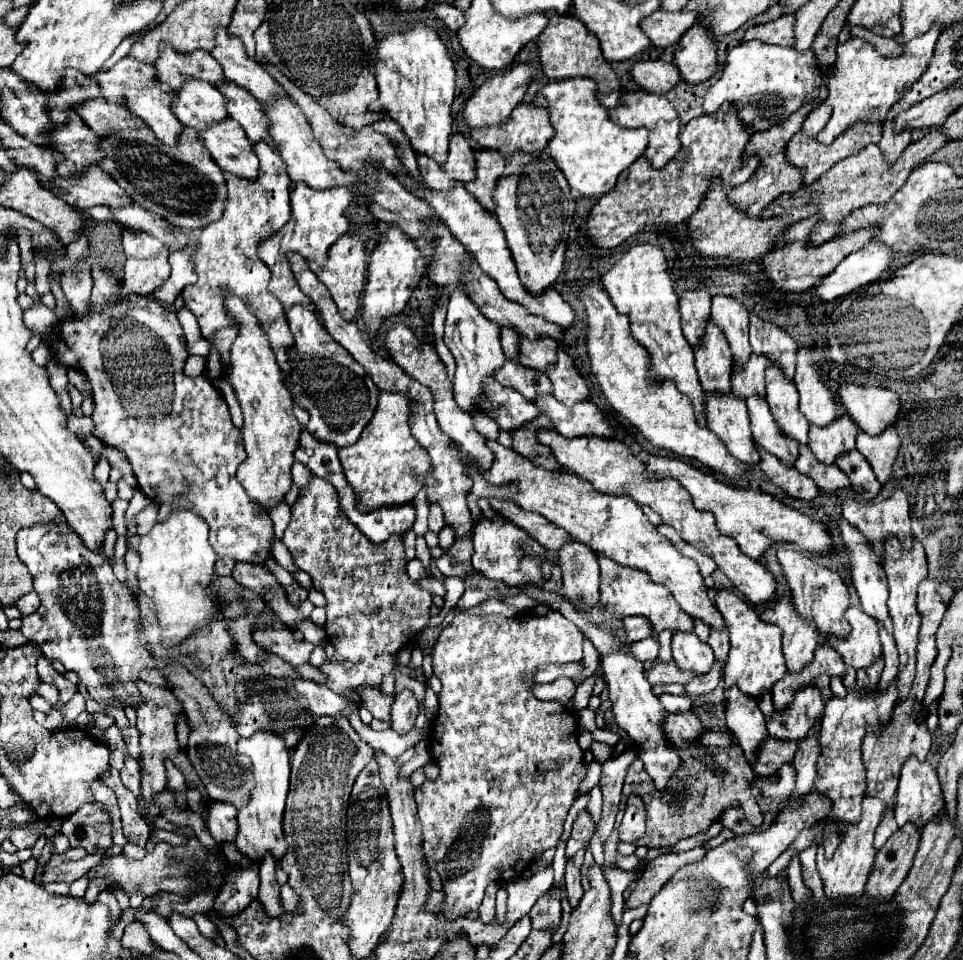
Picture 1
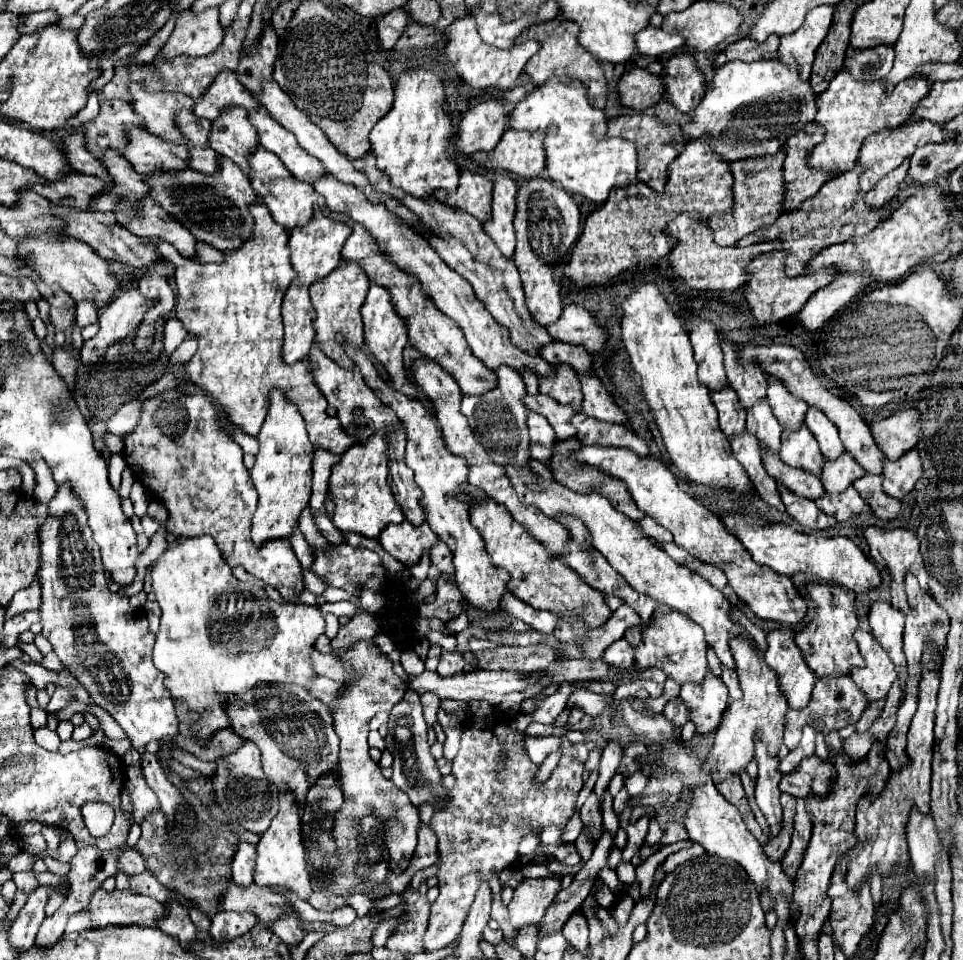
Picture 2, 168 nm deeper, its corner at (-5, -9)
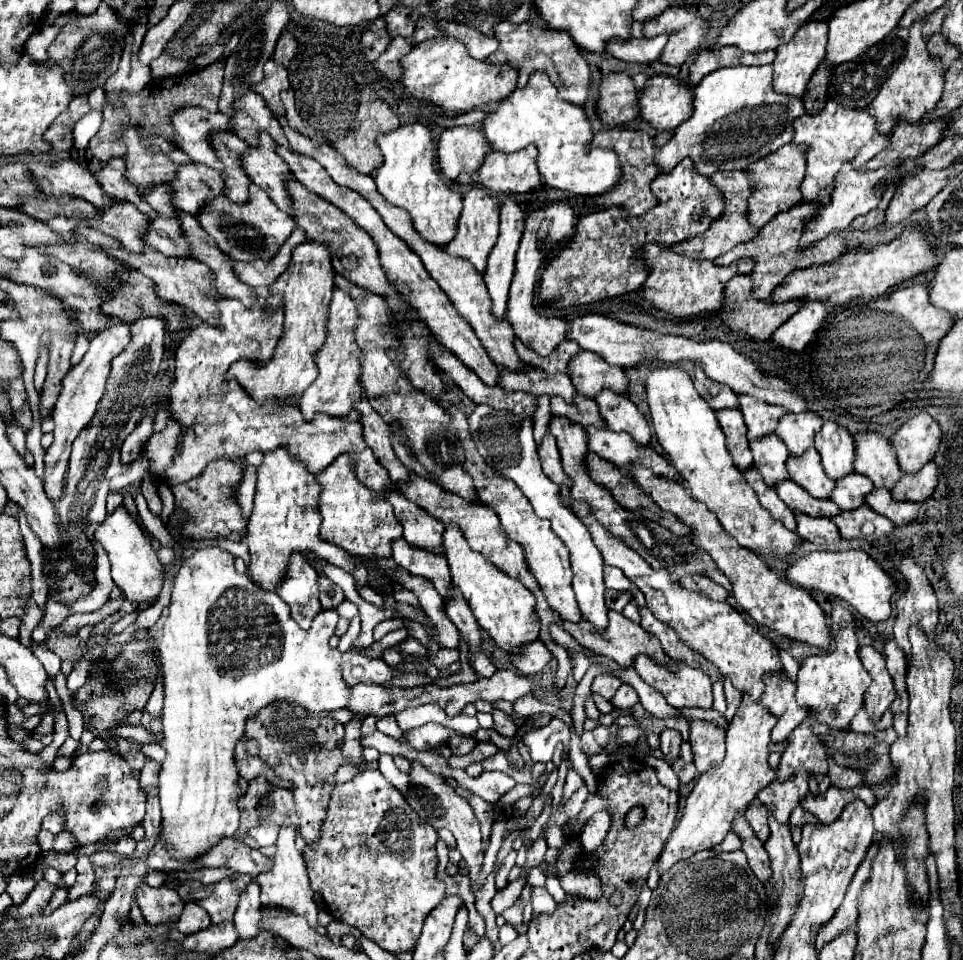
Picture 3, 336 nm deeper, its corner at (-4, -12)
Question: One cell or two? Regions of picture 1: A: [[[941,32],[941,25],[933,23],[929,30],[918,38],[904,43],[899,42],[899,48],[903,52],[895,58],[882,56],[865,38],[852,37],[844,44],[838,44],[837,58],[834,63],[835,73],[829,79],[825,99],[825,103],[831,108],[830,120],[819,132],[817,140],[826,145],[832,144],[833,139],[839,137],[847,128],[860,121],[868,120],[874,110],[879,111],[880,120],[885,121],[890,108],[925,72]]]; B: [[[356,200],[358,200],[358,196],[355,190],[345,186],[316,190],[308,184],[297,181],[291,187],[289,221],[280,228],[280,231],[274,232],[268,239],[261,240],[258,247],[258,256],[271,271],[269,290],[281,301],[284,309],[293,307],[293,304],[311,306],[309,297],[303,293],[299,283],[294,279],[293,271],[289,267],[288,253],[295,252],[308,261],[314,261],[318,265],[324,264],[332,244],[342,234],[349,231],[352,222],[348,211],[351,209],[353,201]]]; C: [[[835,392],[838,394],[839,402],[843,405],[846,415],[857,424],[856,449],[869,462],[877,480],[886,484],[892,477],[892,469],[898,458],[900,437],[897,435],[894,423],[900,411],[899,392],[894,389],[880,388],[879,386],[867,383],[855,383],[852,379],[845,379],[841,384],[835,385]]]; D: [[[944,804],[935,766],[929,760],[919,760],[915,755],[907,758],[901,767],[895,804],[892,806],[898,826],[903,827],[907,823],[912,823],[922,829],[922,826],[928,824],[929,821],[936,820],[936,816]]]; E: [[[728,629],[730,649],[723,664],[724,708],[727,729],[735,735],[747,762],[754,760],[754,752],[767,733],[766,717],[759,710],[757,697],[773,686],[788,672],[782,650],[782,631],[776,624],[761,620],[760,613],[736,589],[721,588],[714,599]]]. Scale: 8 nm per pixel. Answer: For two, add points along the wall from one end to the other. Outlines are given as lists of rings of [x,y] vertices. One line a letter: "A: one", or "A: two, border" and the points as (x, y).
A: one
B: one
C: two, border (893, 425), (890, 424), (876, 434), (870, 434), (858, 429)
D: one
E: two, border (724, 688), (737, 686), (746, 694), (755, 698)

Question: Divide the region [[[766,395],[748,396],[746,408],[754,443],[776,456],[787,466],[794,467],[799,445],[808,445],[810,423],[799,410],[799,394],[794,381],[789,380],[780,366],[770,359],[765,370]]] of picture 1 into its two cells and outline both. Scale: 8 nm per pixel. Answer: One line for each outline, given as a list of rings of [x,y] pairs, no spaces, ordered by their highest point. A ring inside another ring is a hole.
[[[770,359],[765,382],[766,400],[779,429],[800,445],[808,445],[810,423],[799,410],[799,394],[794,381],[789,380],[781,367]]]
[[[766,395],[748,396],[746,408],[750,416],[750,429],[754,443],[776,456],[787,466],[794,467],[800,443],[790,439],[781,429],[769,409]]]

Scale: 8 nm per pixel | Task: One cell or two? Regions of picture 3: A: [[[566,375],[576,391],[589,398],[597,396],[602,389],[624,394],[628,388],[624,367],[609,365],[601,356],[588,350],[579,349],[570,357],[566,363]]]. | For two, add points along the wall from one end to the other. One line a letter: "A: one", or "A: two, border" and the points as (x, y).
A: one

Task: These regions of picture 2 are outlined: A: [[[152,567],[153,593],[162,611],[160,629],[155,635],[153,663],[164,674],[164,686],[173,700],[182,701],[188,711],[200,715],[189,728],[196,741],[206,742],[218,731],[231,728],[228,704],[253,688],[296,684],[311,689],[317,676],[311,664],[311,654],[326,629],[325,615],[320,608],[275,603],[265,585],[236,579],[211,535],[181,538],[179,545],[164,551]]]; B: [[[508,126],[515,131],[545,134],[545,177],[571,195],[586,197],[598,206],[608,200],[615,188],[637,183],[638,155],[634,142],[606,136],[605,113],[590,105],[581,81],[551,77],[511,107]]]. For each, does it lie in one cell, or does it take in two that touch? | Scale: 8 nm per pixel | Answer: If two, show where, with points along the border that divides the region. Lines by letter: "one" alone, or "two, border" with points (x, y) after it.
A: one
B: one

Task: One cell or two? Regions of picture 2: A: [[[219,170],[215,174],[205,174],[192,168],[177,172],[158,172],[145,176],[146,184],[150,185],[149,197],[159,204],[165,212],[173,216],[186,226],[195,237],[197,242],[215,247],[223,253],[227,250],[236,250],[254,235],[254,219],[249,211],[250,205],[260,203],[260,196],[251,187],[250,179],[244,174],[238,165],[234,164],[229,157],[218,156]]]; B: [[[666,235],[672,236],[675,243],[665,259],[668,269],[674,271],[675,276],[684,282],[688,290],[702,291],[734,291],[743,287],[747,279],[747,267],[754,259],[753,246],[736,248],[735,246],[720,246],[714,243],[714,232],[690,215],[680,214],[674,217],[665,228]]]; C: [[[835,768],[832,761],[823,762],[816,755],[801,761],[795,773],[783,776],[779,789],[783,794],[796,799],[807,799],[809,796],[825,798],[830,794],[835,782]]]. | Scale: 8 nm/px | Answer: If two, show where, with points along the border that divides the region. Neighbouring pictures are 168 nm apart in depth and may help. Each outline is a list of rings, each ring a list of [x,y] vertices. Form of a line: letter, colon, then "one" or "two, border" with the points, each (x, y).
A: one
B: one
C: one

